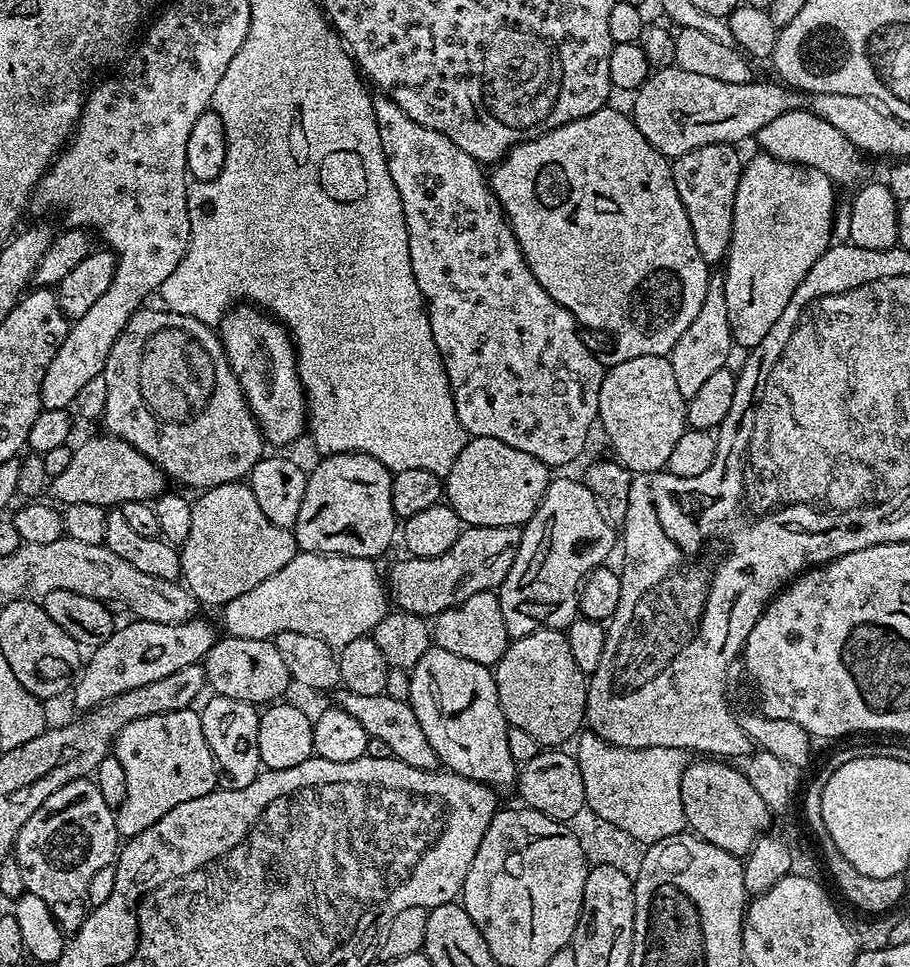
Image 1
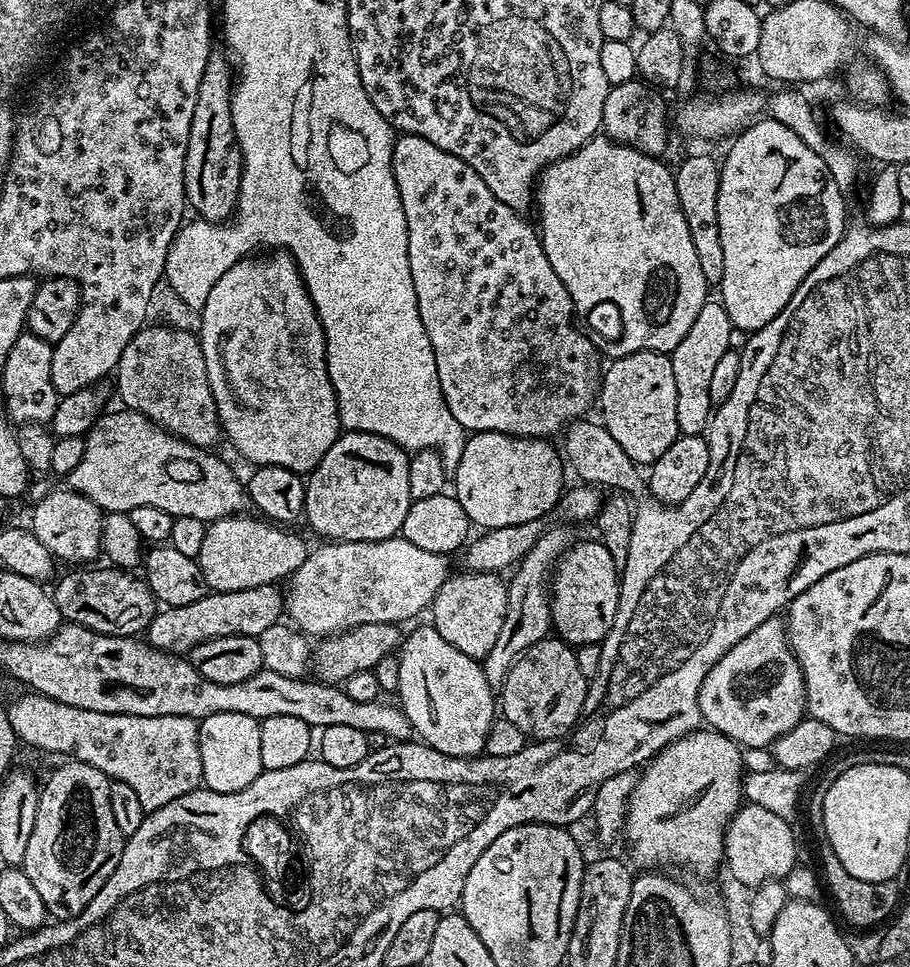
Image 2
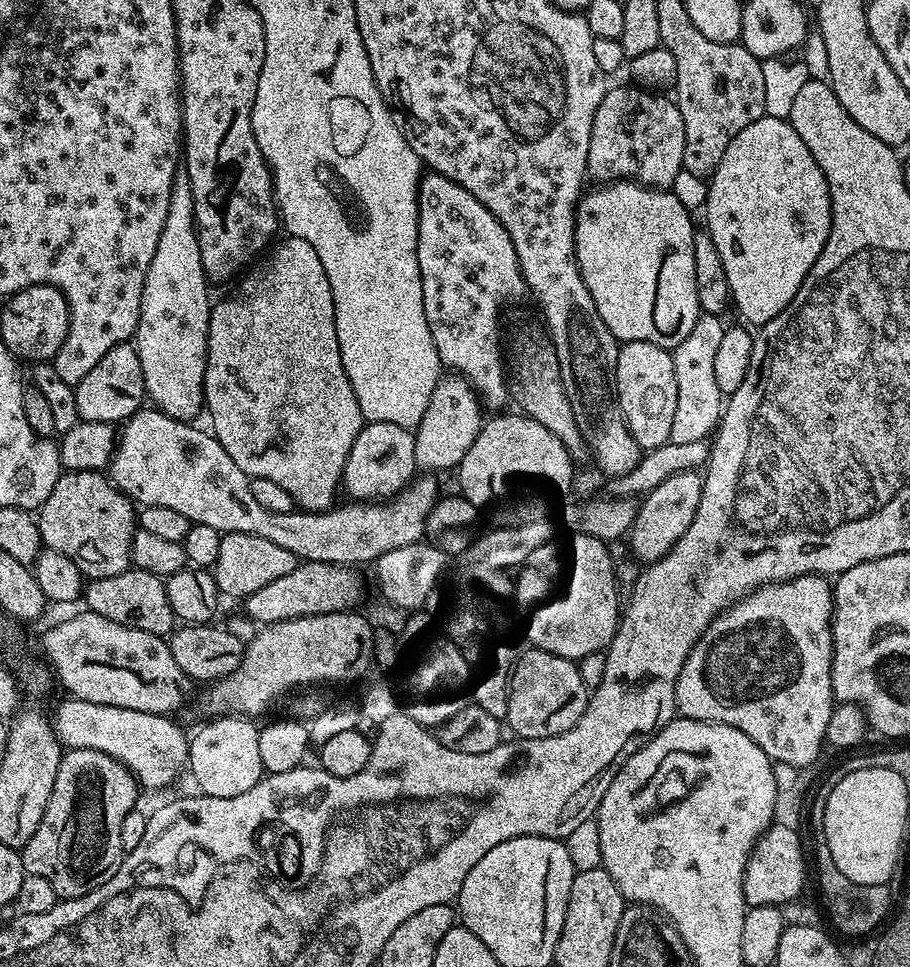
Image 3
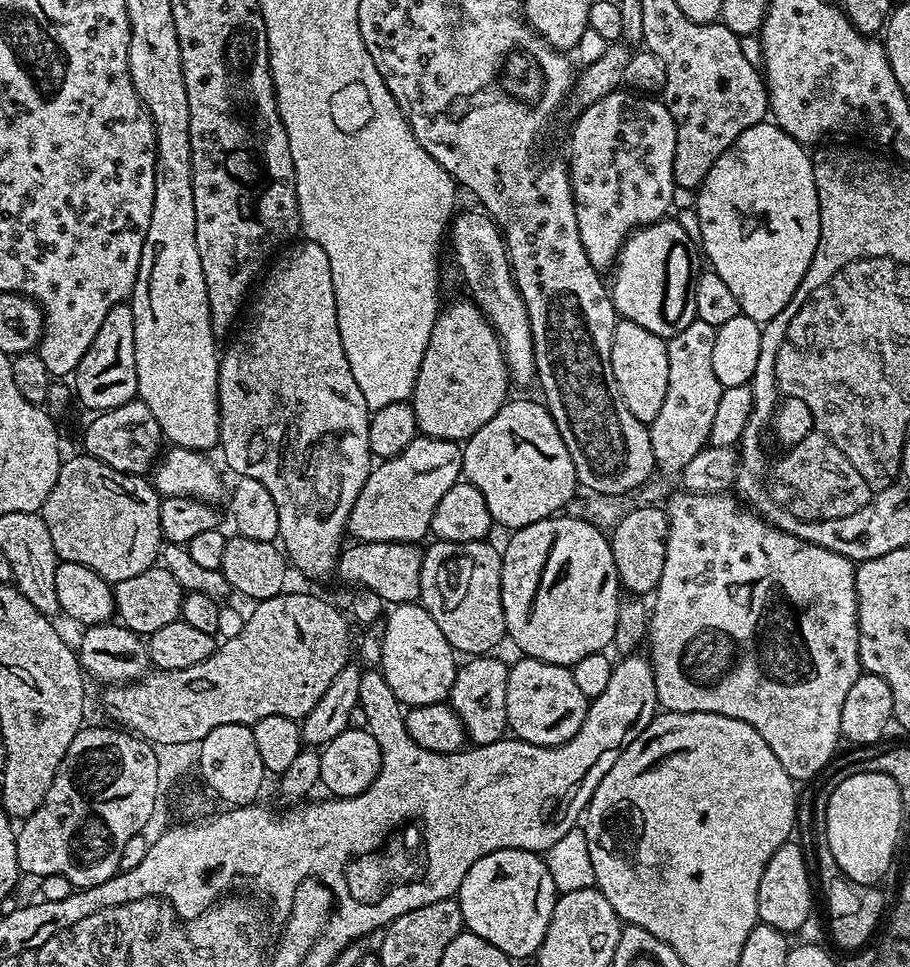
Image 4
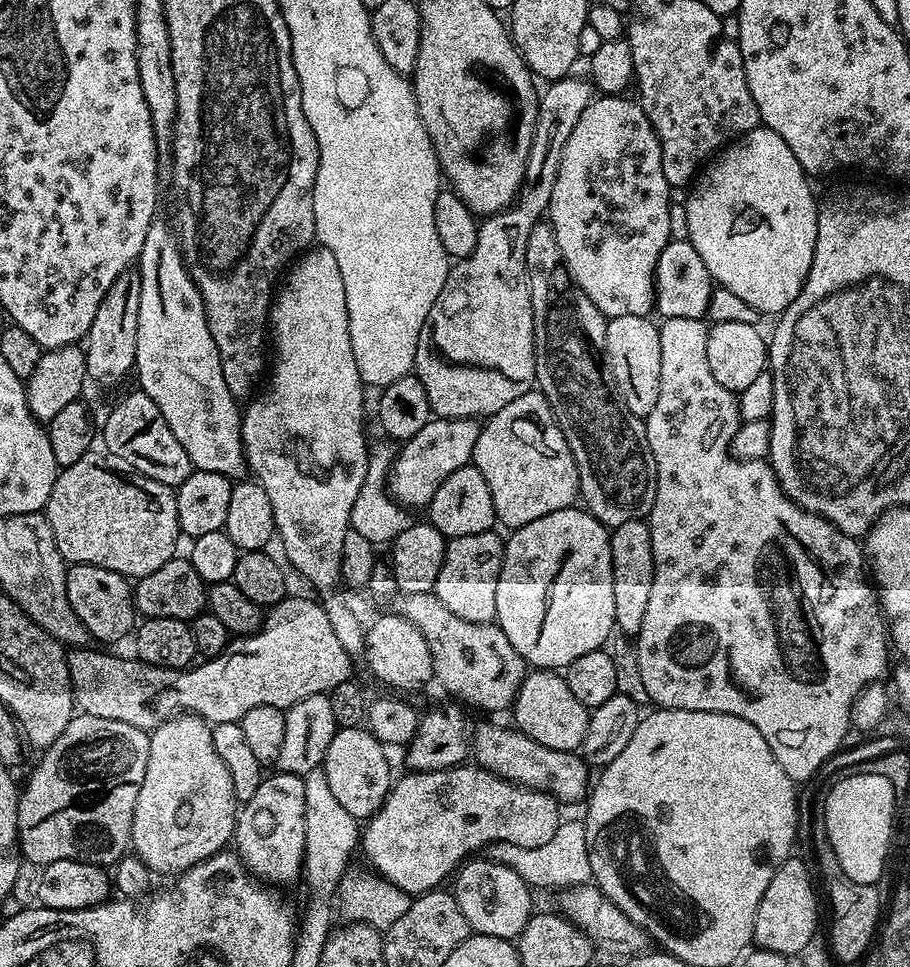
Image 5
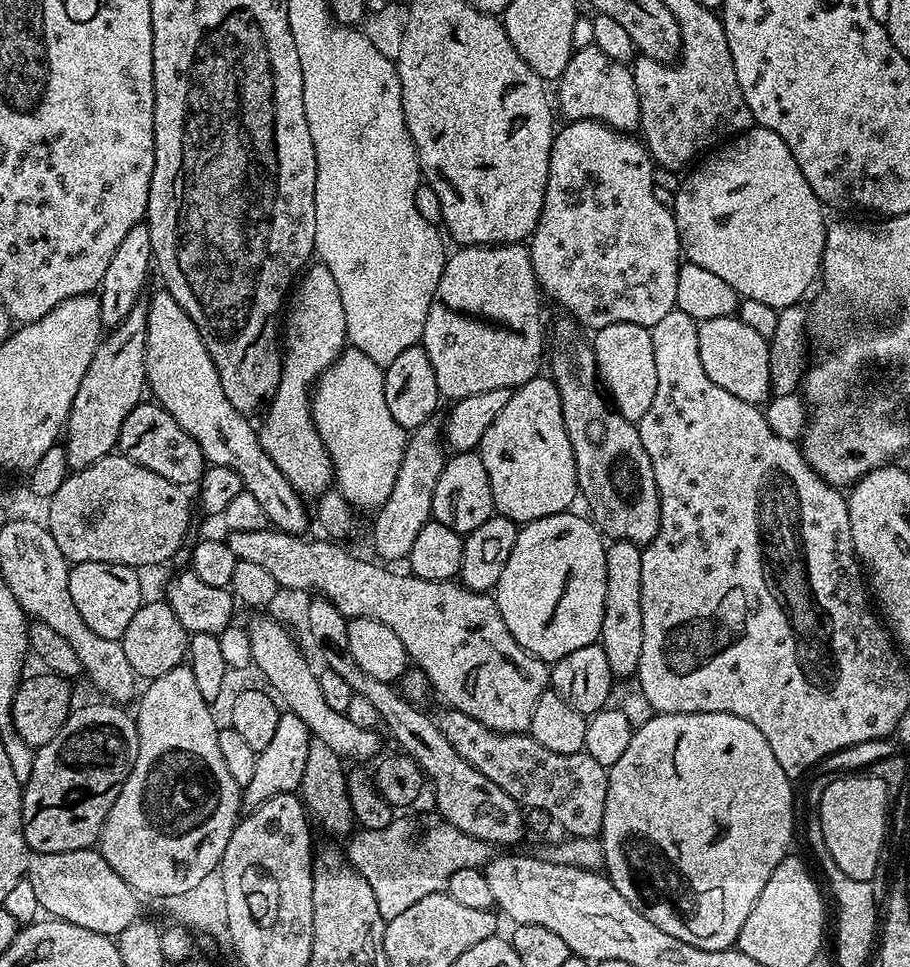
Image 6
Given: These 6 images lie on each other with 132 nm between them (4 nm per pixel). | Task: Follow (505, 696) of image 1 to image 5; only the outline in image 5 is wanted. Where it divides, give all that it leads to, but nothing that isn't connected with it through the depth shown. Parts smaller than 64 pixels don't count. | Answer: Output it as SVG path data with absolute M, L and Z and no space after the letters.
M532 670L525 675L516 695L516 703L510 709L516 715L515 727L542 746L552 750L576 752L583 745L588 729L589 709L566 686L563 675L556 670Z

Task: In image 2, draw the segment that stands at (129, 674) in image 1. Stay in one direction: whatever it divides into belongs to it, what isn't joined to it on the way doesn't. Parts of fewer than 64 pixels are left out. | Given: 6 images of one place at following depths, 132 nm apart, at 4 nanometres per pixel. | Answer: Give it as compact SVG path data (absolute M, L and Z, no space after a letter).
M274 584L233 592L209 591L207 596L198 598L198 602L190 602L190 606L174 606L157 611L148 627L146 640L161 652L188 654L196 645L214 638L258 637L268 626L274 626L285 612L285 593Z

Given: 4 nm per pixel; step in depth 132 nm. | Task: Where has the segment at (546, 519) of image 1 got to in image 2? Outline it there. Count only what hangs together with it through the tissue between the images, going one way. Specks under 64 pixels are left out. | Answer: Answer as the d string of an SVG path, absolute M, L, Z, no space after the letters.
M552 526L545 530L511 573L512 580L510 576L507 581L506 618L502 622L502 631L499 632L490 654L486 654L482 661L486 682L490 682L494 690L499 690L504 685L506 674L510 666L514 666L517 656L521 656L531 644L545 639L553 631L550 592L546 585L555 569L556 561L570 547L568 532L569 529L564 526Z

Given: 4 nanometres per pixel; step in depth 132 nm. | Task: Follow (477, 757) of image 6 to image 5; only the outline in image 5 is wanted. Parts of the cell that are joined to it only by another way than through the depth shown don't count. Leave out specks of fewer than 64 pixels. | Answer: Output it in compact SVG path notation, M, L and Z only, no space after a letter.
M482 722L477 727L475 725L470 738L470 752L479 767L520 787L545 791L562 804L580 799L583 801L590 790L590 766L579 753L542 746L517 728L508 730L492 722Z

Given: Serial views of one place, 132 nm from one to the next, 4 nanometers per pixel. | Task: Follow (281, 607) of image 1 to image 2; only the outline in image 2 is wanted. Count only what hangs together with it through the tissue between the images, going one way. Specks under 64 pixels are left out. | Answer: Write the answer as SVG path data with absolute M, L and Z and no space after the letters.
M400 534L392 536L389 540L341 540L324 542L321 545L321 548L313 547L309 551L306 562L298 566L298 570L286 584L287 619L296 620L295 627L312 638L327 638L363 624L403 625L403 620L414 619L423 608L425 611L431 605L438 590L447 582L450 575L447 555L421 550L419 546L414 546L414 542L405 540Z

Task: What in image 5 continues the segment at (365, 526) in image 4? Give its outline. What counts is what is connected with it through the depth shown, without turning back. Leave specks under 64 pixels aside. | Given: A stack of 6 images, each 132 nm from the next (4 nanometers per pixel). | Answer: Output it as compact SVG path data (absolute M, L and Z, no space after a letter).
M429 419L418 434L403 441L401 452L395 453L392 467L388 473L386 487L397 504L409 509L423 509L434 498L434 490L446 482L454 470L466 466L472 458L472 451L480 437L481 425L475 419L446 420Z

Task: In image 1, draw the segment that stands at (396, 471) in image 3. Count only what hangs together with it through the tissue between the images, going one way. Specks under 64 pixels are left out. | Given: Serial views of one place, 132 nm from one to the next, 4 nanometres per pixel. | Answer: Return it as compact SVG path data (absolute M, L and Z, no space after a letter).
M339 452L321 460L316 469L308 472L306 494L294 529L297 549L367 560L380 558L398 536L398 517L390 498L394 473L378 458L361 452Z

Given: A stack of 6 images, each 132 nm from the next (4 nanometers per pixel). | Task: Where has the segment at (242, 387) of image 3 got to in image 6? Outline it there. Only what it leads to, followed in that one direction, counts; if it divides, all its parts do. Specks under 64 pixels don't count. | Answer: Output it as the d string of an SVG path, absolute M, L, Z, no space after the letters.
M313 263L299 277L298 283L291 289L286 316L287 312L288 325L282 328L278 390L263 413L264 425L259 425L258 435L262 450L266 450L274 466L286 474L290 486L294 486L294 490L305 498L319 498L333 487L334 471L331 456L312 420L310 393L320 375L340 357L348 344L342 294L338 294L338 282L334 282L334 274L330 274L325 264Z

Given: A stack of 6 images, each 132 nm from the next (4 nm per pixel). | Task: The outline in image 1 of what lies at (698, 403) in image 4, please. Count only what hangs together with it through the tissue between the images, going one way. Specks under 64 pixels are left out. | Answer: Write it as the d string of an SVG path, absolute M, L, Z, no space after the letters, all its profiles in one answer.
M716 274L709 279L706 298L698 314L686 330L682 330L682 338L674 342L670 359L674 366L674 379L684 401L694 398L703 384L718 370L722 370L729 363L728 355L734 352L730 318L726 314L726 294L724 293L723 275Z

